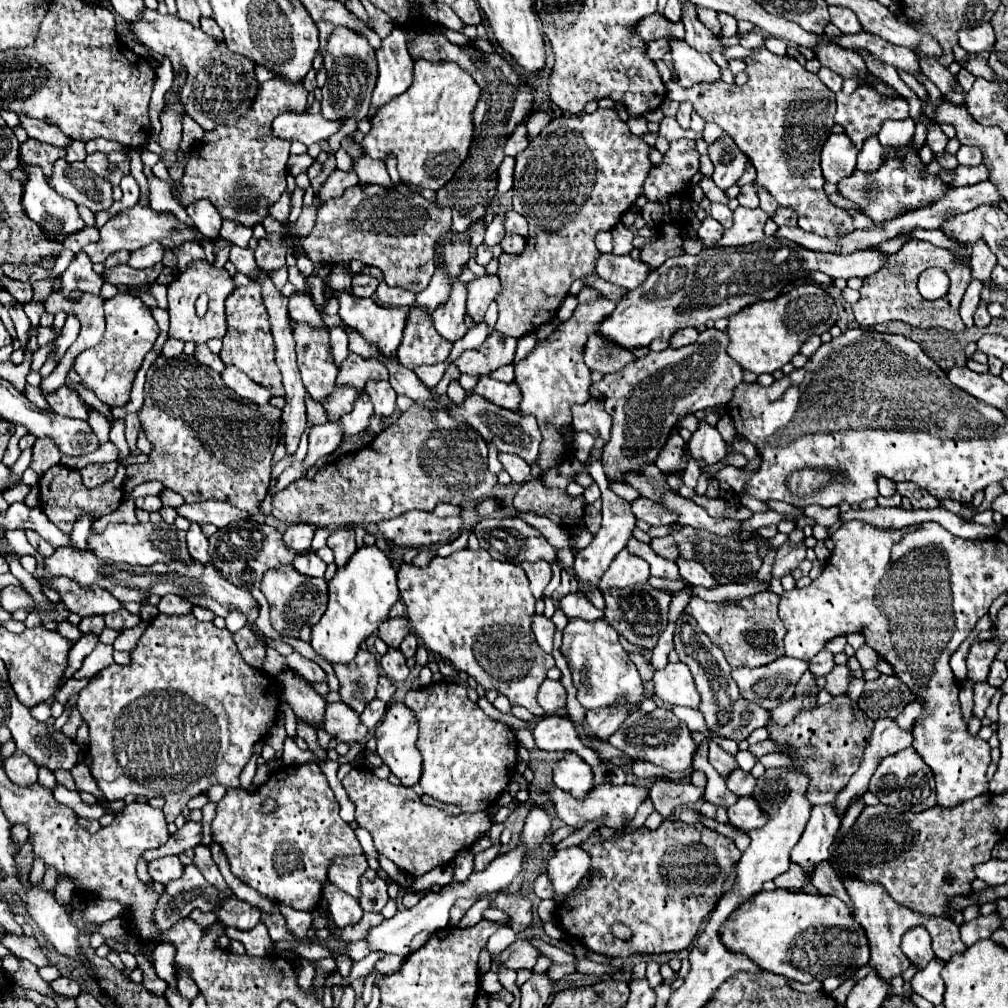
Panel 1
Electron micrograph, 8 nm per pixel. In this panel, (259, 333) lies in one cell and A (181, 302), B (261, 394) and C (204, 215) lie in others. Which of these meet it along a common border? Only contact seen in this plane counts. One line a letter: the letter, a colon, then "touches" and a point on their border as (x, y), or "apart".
A: touches (224, 312)
B: touches (252, 379)
C: apart

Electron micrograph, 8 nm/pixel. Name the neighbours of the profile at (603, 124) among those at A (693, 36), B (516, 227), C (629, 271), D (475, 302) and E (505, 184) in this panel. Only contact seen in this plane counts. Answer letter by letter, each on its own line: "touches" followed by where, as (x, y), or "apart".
A: apart
B: touches (525, 219)
C: touches (596, 262)
D: touches (501, 287)
E: touches (513, 172)

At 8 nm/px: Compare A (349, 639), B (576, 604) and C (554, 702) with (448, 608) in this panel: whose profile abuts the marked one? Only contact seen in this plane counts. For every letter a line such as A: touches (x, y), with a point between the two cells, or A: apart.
A: touches (397, 585)
B: apart
C: touches (537, 700)

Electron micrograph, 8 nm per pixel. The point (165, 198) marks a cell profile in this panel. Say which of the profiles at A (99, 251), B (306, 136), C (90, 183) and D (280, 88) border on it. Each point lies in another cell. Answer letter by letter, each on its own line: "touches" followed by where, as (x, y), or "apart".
A: touches (184, 223)
B: apart
C: apart
D: touches (179, 202)

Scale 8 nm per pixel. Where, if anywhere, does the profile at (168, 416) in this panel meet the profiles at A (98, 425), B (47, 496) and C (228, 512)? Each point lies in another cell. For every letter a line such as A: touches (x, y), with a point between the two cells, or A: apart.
A: apart
B: touches (123, 480)
C: touches (221, 500)

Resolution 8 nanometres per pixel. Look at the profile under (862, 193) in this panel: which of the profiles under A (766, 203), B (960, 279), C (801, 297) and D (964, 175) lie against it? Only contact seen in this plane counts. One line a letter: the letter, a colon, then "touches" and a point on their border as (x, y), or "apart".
A: apart
B: apart
C: apart
D: touches (942, 179)

